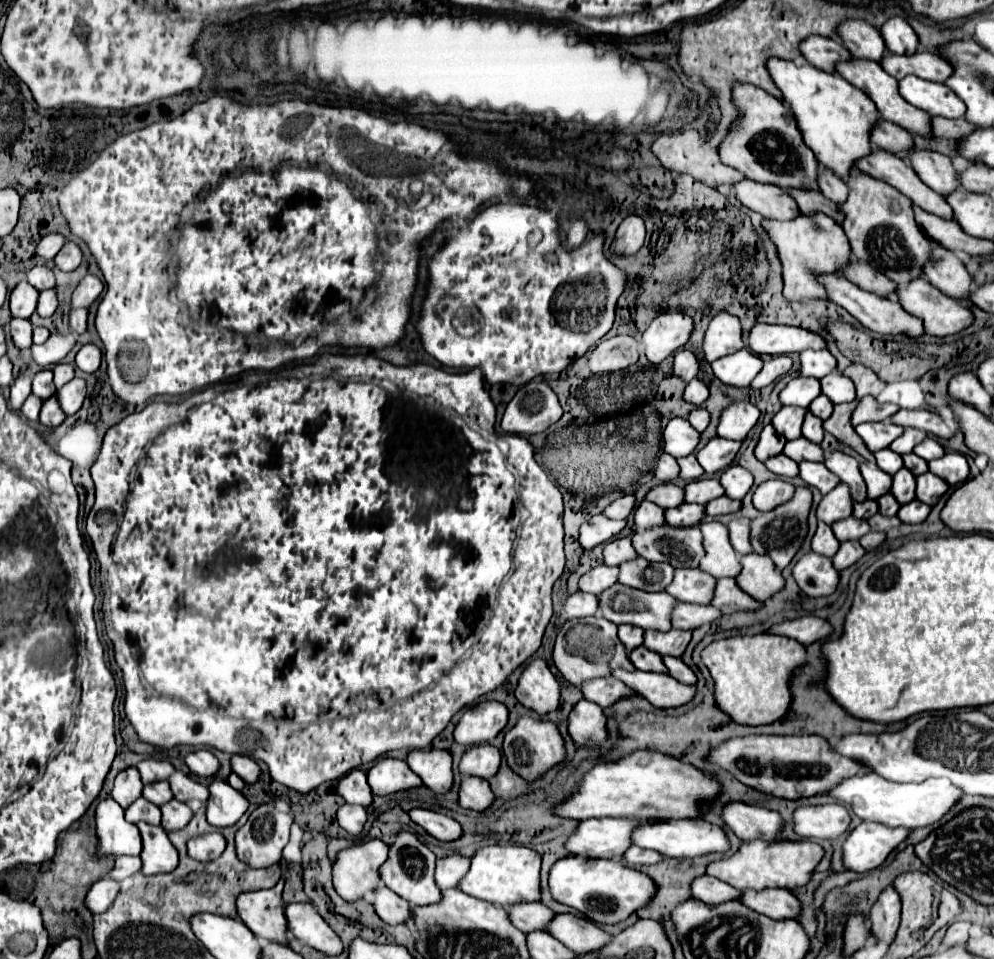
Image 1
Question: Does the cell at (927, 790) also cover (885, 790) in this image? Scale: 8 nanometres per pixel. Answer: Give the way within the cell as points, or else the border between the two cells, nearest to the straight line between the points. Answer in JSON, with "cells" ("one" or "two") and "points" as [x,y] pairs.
{"cells":"one","points":[[906,794]]}

